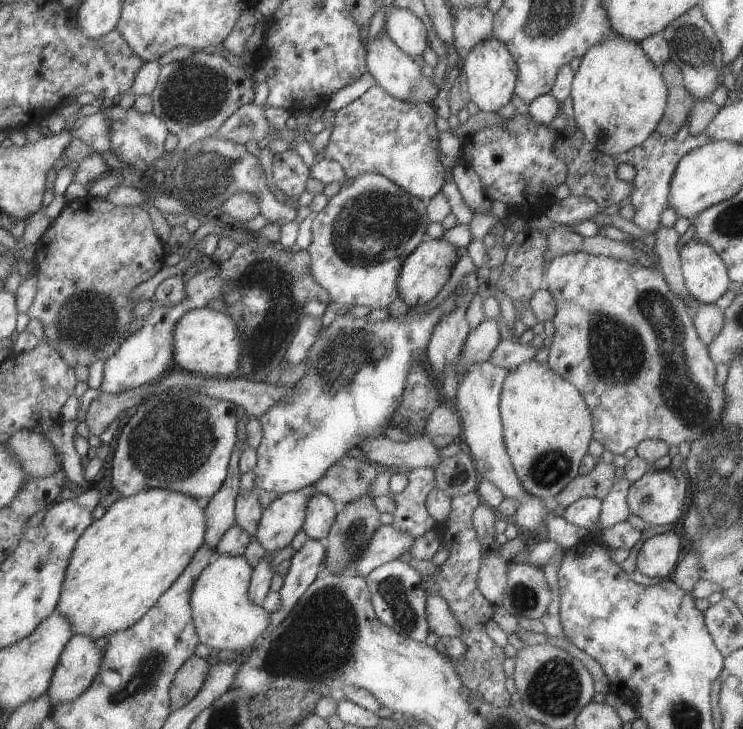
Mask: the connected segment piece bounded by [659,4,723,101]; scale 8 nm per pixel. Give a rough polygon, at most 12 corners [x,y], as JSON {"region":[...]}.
{"region":[[699,4],[659,33],[695,101],[721,81],[720,42]]}

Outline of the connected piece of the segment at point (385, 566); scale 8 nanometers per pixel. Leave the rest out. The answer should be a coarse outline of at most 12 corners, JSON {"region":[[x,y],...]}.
{"region":[[393,559],[364,579],[375,616],[423,643],[421,575]]}

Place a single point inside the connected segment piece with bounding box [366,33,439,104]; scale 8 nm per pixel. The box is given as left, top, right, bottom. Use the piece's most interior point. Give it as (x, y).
(397, 73)

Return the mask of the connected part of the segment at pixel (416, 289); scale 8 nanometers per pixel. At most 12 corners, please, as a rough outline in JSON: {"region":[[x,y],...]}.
{"region":[[424,239],[396,274],[409,309],[429,302],[448,281],[456,248]]}

